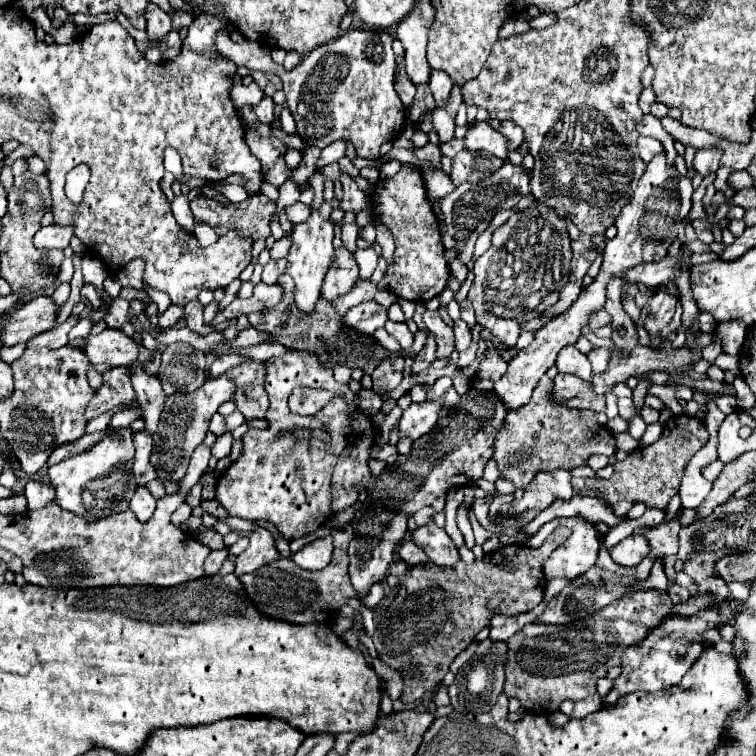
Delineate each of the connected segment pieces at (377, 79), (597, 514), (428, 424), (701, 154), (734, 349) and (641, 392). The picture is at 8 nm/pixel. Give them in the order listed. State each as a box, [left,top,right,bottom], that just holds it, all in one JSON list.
[[283,29,407,159],[521,495,629,535],[399,387,459,439],[693,149,723,175],[715,319,747,355],[633,379,649,409]]

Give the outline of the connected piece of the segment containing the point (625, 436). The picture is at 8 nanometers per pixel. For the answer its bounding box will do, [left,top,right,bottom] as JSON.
[615,431,639,453]

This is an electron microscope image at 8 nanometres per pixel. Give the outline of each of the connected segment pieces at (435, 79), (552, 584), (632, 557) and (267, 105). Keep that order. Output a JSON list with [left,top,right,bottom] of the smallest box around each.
[[429,71,453,107],[545,579,567,601],[609,535,651,567],[255,97,275,125]]

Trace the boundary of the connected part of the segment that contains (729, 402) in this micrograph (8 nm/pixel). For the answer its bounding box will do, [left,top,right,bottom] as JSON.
[717,395,737,415]

